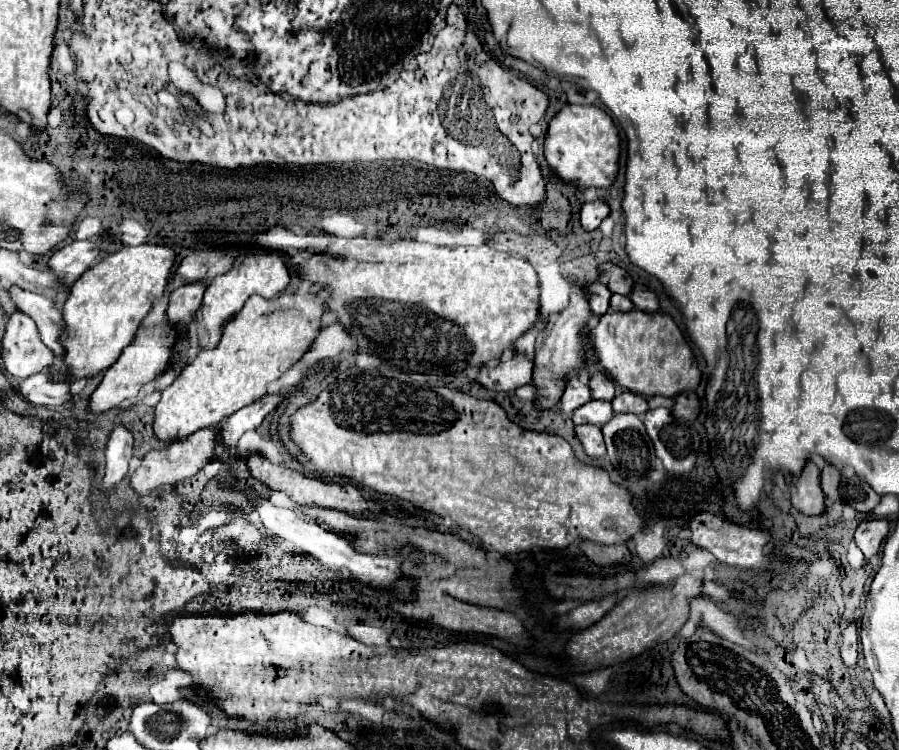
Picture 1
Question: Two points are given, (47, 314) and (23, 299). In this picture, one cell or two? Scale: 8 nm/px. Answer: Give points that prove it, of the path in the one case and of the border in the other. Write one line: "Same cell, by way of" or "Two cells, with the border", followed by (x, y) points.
Same cell, by way of (44, 307)

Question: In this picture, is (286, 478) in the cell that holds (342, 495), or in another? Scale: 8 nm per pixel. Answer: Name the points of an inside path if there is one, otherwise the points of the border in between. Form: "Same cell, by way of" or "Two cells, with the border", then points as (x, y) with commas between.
Same cell, by way of (314, 487)

